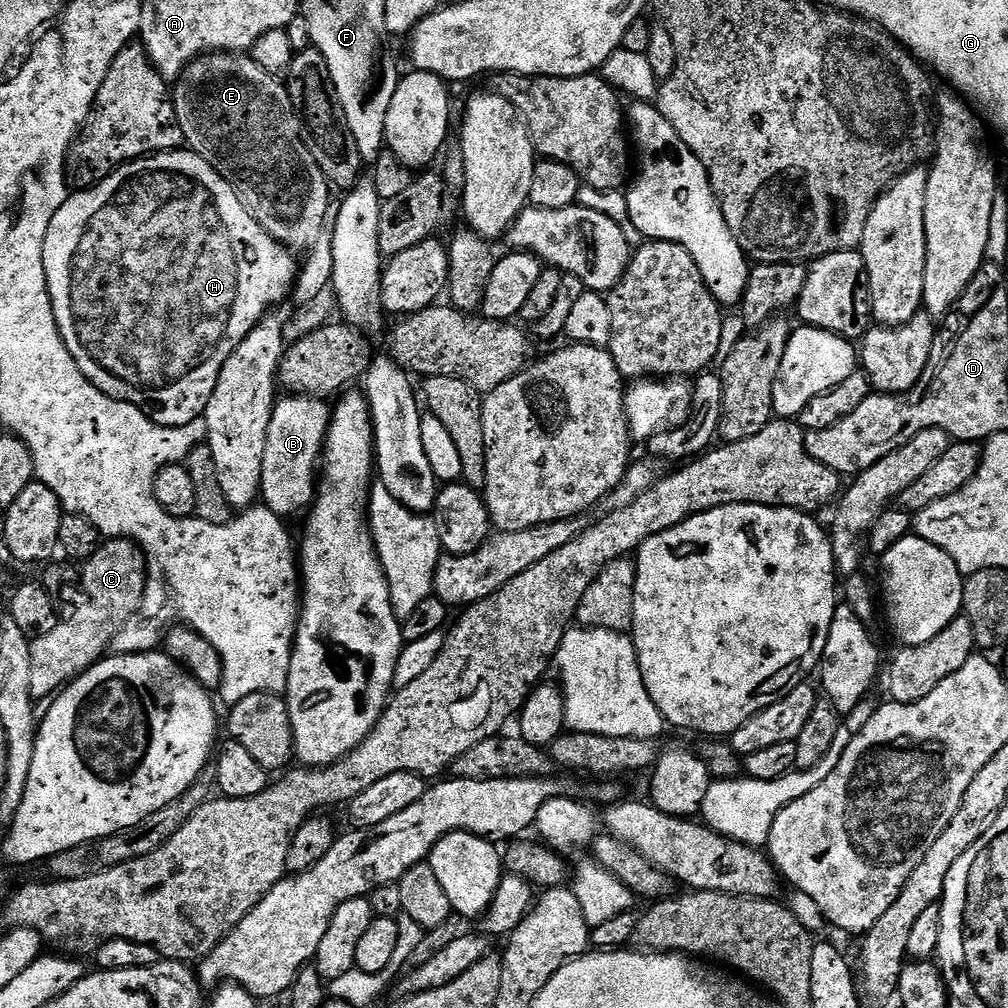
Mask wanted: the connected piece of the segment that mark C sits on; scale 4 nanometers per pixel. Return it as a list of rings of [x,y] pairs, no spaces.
[[[105,539],[99,550],[83,561],[82,568],[84,577],[80,584],[88,601],[78,605],[69,620],[61,619],[54,630],[31,641],[33,701],[47,701],[101,659],[144,597],[146,565],[133,540]]]

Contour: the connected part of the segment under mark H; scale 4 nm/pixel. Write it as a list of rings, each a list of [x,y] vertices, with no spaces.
[[[191,150],[154,152],[138,160],[130,160],[115,168],[105,180],[91,188],[73,191],[68,201],[50,218],[50,226],[46,230],[42,246],[46,286],[56,325],[78,370],[82,370],[82,374],[86,374],[86,378],[94,386],[98,386],[98,390],[116,400],[125,400],[138,406],[154,423],[164,428],[185,428],[190,421],[203,417],[204,407],[214,394],[214,386],[226,358],[230,358],[230,354],[244,341],[246,334],[250,334],[250,330],[271,313],[268,311],[275,304],[289,299],[298,275],[298,262],[296,264],[292,256],[295,255],[289,249],[279,244],[269,232],[262,230],[258,222],[254,222],[230,182],[226,182],[226,178],[222,178],[222,174],[218,174],[218,170],[210,166],[210,162]]]

